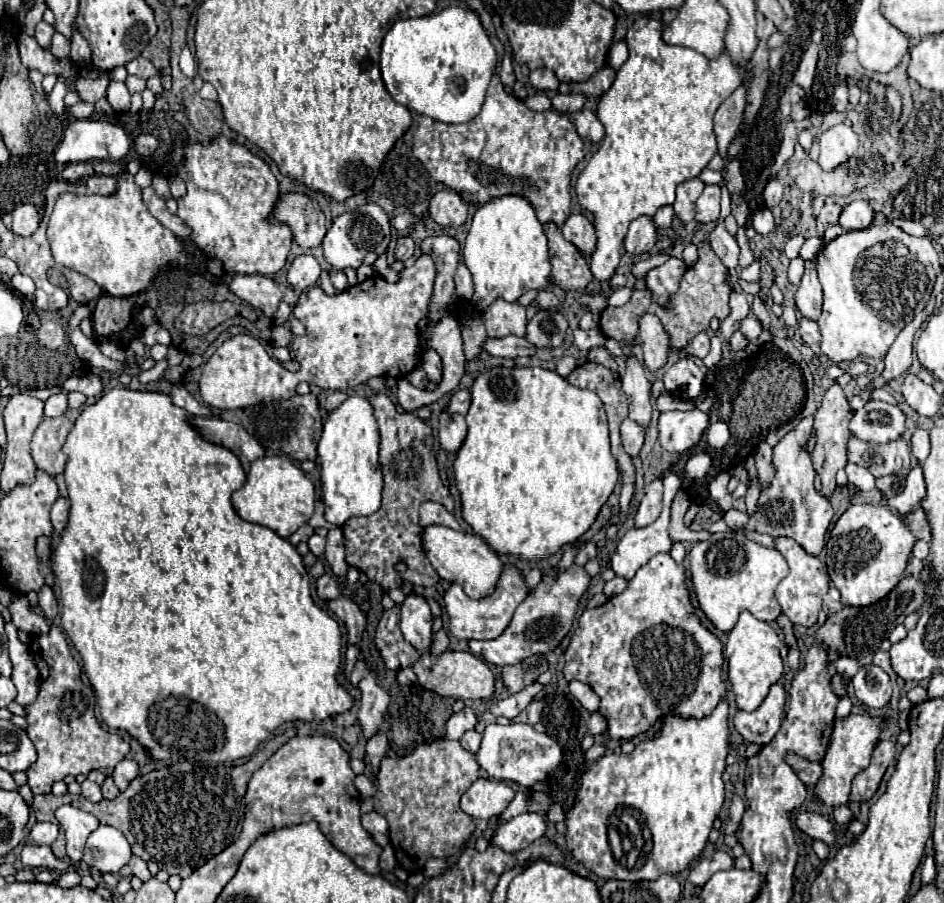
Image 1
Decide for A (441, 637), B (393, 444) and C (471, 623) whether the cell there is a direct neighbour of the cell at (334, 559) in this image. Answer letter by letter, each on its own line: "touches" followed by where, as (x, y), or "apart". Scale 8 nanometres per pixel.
A: apart
B: touches (344, 547)
C: apart

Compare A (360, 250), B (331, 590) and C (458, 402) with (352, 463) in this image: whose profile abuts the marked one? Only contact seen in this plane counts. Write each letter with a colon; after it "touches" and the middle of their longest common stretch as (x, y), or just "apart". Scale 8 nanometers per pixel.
A: apart
B: apart
C: apart

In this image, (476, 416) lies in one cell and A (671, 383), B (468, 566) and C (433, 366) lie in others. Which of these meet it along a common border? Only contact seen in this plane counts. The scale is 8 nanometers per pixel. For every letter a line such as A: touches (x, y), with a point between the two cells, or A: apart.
A: apart
B: touches (486, 542)
C: apart

